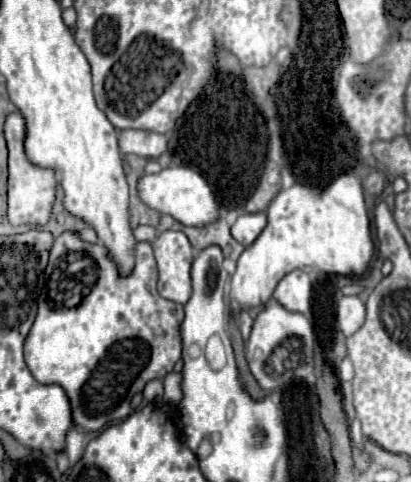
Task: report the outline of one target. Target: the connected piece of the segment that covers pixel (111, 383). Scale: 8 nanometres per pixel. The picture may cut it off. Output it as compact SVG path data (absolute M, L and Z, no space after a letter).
M63 233L63 235L59 235L55 239L53 249L51 249L49 265L47 265L47 271L45 271L45 275L47 275L47 293L39 301L39 311L37 311L35 323L33 323L33 327L31 327L31 331L29 331L27 339L25 339L25 361L27 361L33 377L39 383L45 383L45 385L55 383L55 385L63 387L63 391L69 397L69 405L71 405L71 417L73 417L71 419L71 427L77 429L77 431L101 431L105 425L125 419L131 413L131 397L135 393L141 393L147 381L151 381L155 377L165 377L167 373L171 373L173 367L175 367L175 363L181 359L181 321L185 317L183 305L167 301L167 299L163 299L157 293L157 263L155 263L153 249L151 249L149 243L137 243L135 261L137 261L135 263L135 271L129 277L121 277L117 273L117 265L109 259L109 253L107 253L107 249L103 245L85 243L75 233Z

